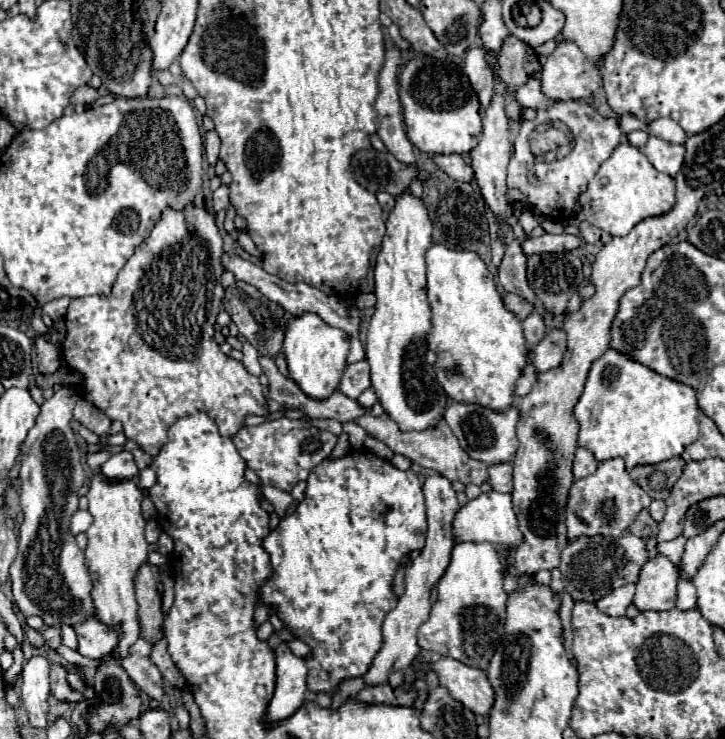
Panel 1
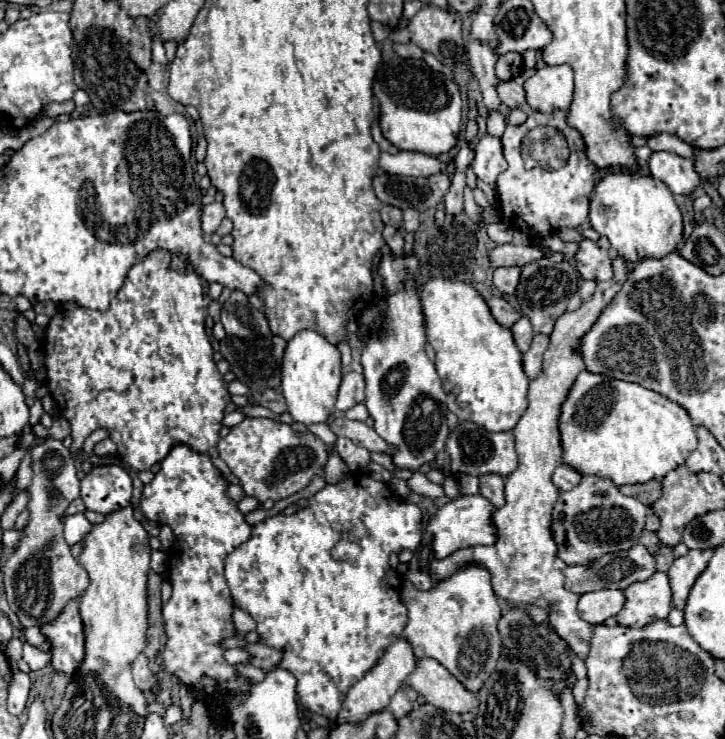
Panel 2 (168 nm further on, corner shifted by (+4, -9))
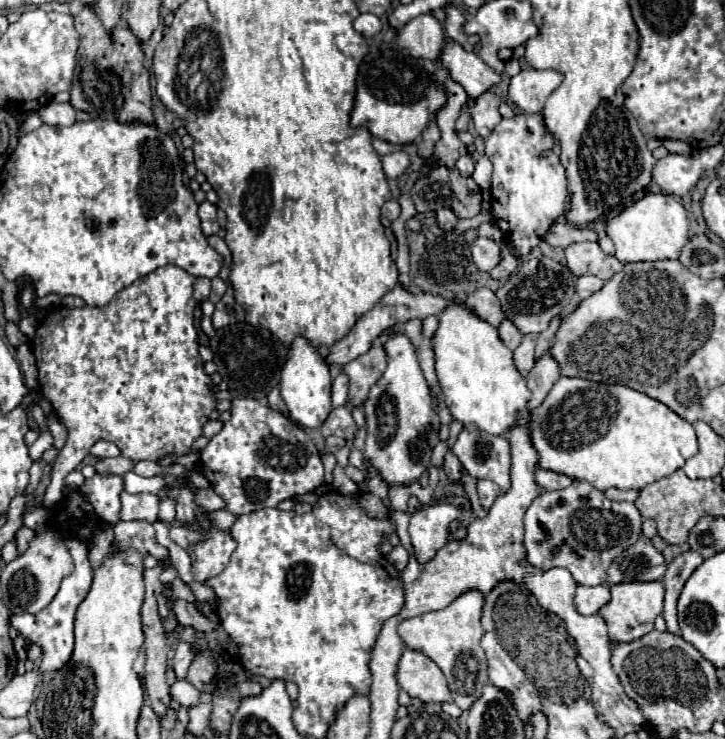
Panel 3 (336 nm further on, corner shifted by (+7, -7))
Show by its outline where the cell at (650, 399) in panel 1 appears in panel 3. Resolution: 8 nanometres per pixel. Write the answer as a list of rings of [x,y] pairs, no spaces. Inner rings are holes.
[[[559,377],[547,399],[533,409],[529,423],[533,445],[539,453],[539,467],[589,481],[595,489],[643,489],[645,485],[681,469],[697,453],[697,437],[691,423],[679,417],[661,401],[625,385],[605,385],[579,377]]]

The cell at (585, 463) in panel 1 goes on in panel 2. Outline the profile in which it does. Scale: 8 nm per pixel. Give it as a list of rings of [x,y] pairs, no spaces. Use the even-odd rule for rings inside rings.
[[[564,463],[558,465],[552,475],[552,483],[558,487],[558,491],[570,491],[572,487],[576,487],[576,483],[580,483],[580,479],[582,475]]]

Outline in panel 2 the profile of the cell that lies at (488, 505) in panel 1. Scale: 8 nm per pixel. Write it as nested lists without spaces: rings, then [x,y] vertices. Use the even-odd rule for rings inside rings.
[[[462,495],[442,505],[426,523],[426,531],[434,537],[432,541],[434,559],[444,559],[464,547],[496,543],[496,527],[492,527],[492,513],[494,513],[492,503],[488,503],[488,499],[484,499],[482,495]]]

